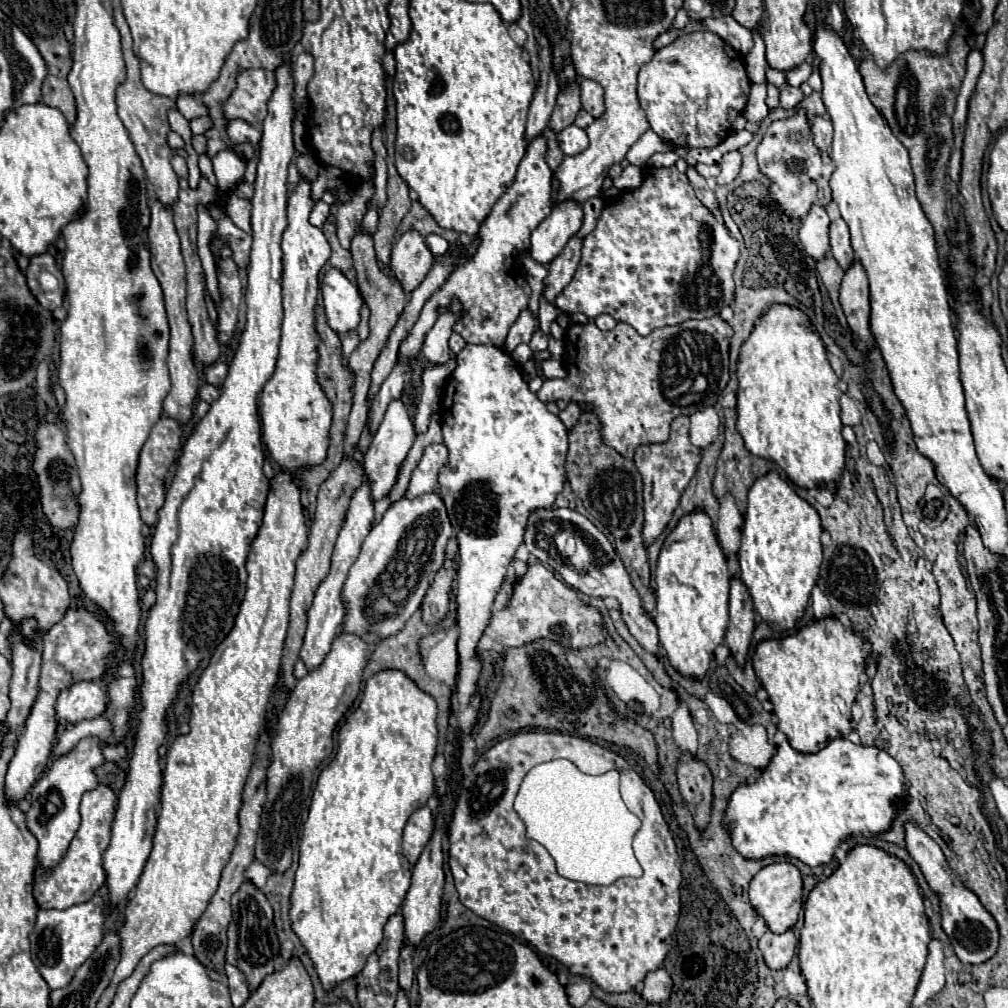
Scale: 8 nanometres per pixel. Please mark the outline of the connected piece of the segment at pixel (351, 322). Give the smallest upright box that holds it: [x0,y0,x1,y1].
[322,268,362,334]

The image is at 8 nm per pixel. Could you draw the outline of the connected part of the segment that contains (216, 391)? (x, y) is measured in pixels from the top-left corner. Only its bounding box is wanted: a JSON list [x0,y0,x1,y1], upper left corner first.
[198,384,220,402]

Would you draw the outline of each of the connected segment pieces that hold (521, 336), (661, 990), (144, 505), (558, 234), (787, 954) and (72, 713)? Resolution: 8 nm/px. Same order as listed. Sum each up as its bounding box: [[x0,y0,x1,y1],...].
[[506,308,538,352],[640,968,672,1004],[138,416,180,526],[528,202,582,266],[758,930,796,970],[55,680,106,724]]

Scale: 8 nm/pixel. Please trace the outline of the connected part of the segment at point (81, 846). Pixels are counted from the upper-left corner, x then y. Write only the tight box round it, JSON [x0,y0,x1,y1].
[34,786,116,910]

